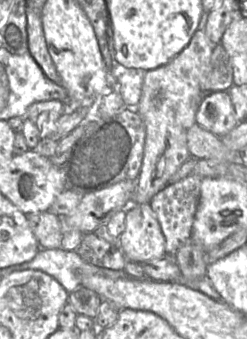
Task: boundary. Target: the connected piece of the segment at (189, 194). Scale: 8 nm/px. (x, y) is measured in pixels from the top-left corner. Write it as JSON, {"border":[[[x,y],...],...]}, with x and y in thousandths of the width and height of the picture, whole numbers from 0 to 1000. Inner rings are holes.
{"border":[[[765,516],[680,540],[603,596],[668,702],[668,755],[709,755],[773,699],[818,528]]]}

